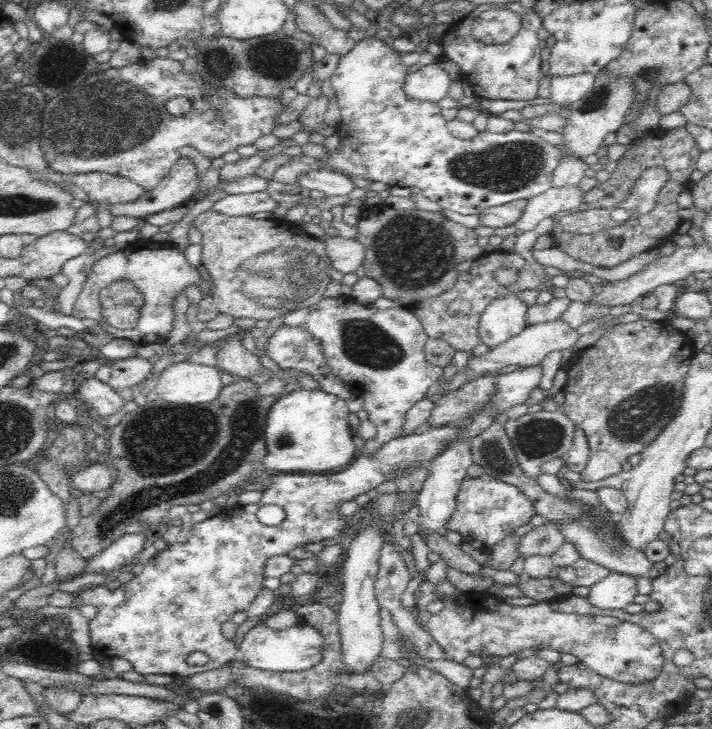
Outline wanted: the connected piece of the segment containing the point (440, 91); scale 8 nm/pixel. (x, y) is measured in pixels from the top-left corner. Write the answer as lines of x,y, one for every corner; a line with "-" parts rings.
438,62
422,67
418,72
408,74
404,91
410,98
440,102
448,95
452,78

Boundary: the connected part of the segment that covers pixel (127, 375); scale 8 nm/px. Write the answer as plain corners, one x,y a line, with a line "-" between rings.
138,356
126,360
113,361
111,364
111,377
107,383
116,391
130,390
133,385
140,384
140,382
148,378
149,374
152,374
153,366
154,362
151,362
150,359

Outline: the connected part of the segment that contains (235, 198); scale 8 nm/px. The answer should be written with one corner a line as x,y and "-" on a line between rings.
268,192
228,195
214,203
212,211
229,218
252,216
257,213
270,212
278,206

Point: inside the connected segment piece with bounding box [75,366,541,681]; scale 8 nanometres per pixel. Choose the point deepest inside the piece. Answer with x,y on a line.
175,606

